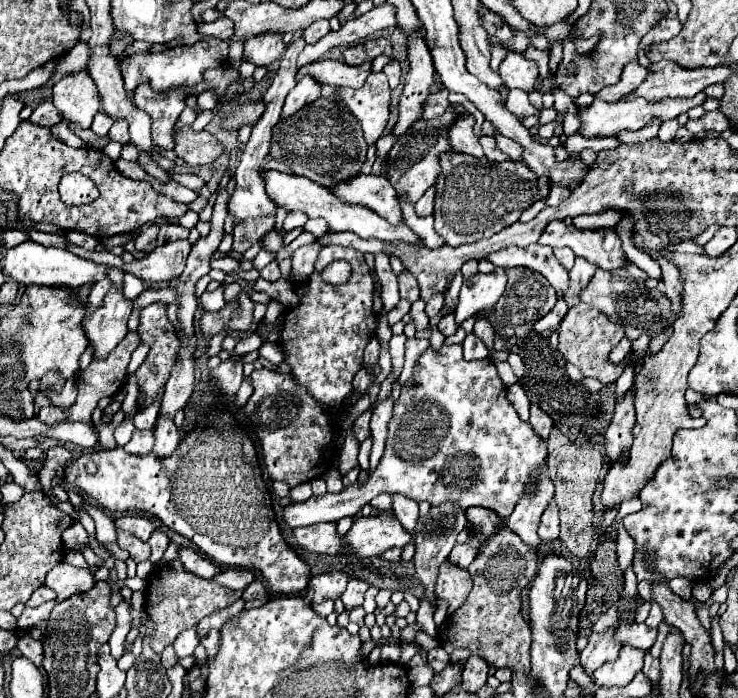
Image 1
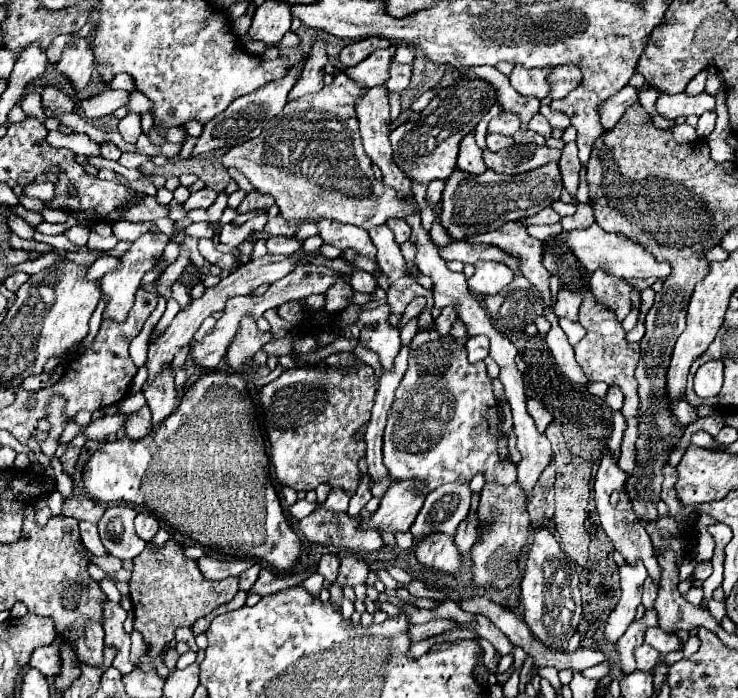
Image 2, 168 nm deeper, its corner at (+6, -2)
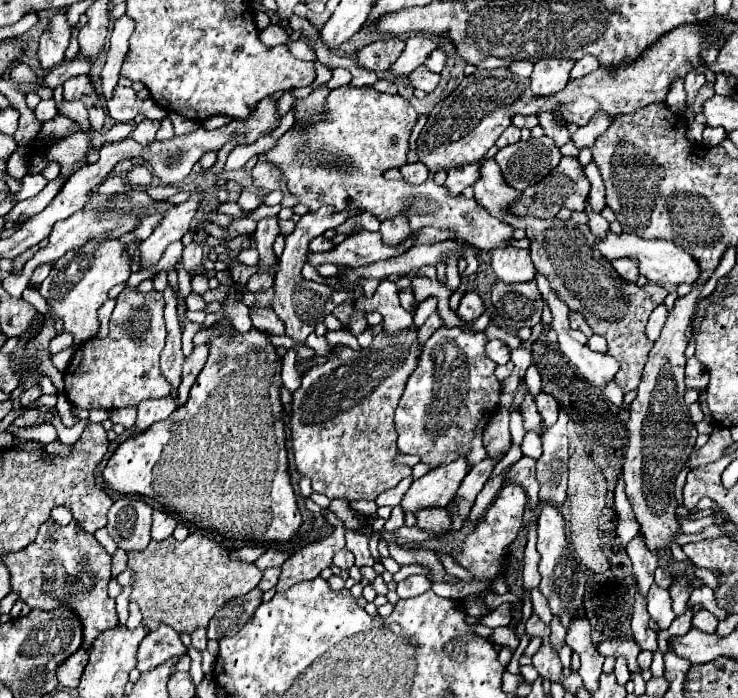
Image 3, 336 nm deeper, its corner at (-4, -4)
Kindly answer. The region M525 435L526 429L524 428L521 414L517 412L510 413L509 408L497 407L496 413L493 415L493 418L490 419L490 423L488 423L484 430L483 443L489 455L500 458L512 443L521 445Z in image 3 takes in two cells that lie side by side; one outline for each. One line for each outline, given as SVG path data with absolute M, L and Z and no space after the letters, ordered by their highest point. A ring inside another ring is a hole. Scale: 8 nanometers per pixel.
M497 407L496 413L483 433L483 443L489 455L500 458L513 443L509 432L509 421L509 408Z
M517 412L510 413L509 432L511 435L511 442L515 445L521 445L526 435L526 429L524 428L521 414Z

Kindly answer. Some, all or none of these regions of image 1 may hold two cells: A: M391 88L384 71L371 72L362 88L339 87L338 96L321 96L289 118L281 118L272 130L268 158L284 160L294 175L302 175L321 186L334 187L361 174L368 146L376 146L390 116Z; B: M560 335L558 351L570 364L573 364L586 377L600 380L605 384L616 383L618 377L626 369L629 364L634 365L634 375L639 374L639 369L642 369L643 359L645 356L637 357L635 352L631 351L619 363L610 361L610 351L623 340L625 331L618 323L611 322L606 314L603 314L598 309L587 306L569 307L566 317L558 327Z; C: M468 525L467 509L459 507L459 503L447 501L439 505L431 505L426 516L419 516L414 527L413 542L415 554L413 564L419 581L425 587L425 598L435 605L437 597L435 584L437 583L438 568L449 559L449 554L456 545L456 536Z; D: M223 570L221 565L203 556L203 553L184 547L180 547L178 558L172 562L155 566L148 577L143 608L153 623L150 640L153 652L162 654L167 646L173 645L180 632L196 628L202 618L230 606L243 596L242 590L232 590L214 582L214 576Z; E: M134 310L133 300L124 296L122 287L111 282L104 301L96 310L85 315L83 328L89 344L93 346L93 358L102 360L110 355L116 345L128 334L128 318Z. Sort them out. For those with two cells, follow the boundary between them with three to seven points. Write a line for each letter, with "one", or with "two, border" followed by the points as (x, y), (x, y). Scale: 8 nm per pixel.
A: two, border (337, 97), (357, 118), (363, 131), (364, 139), (369, 145)
B: one
C: one
D: two, border (178, 557), (179, 561), (188, 571), (204, 578), (212, 579)
E: one

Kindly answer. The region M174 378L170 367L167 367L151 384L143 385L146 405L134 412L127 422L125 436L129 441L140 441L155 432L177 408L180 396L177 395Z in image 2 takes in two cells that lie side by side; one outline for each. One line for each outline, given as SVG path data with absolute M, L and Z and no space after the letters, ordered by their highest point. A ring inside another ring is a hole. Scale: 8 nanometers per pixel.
M170 367L164 369L159 377L151 384L145 383L142 387L146 405L151 410L151 431L159 429L159 425L167 421L170 414L177 408L180 396L177 395L174 383L175 375Z
M144 405L131 415L125 433L129 441L140 441L151 434L151 410Z

